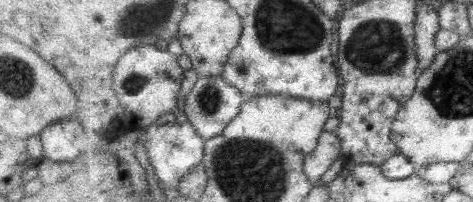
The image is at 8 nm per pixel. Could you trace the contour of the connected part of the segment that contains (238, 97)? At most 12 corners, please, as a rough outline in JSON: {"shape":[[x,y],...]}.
{"shape":[[200,76],[185,112],[203,139],[221,135],[246,97],[222,76]]}

